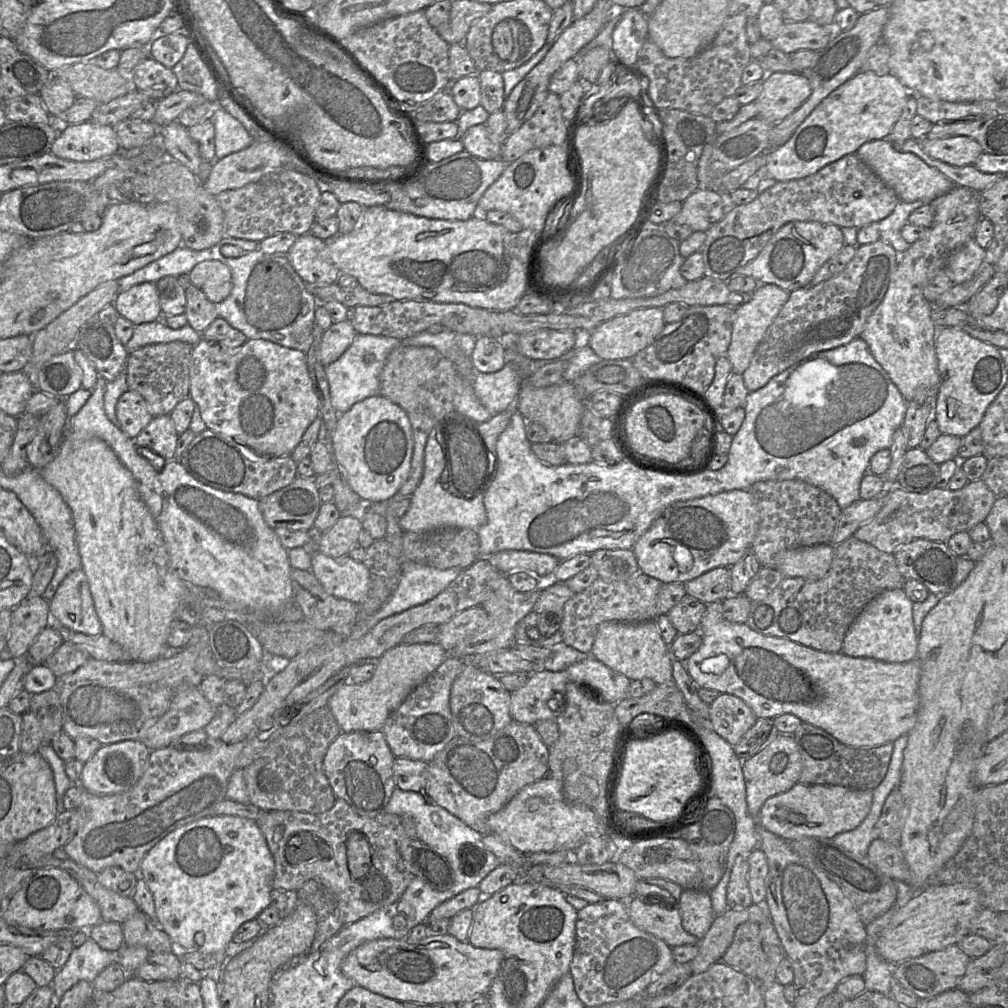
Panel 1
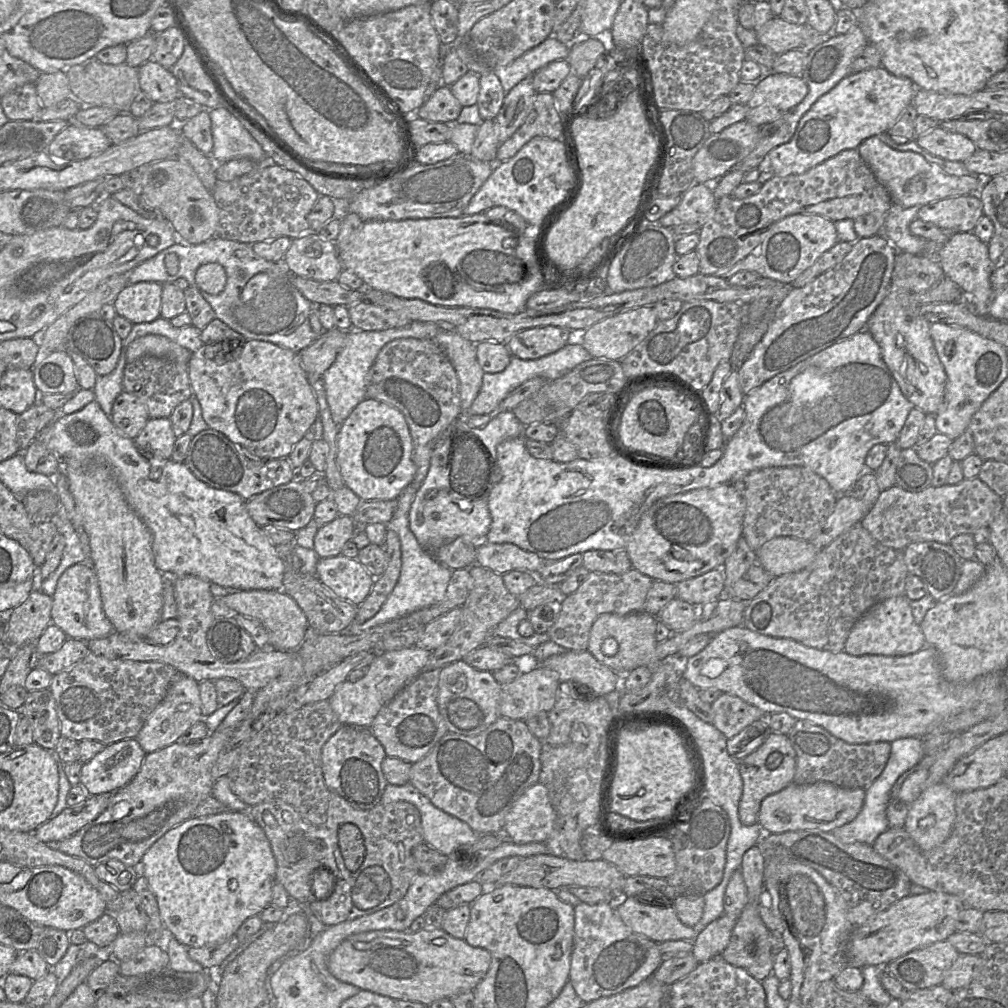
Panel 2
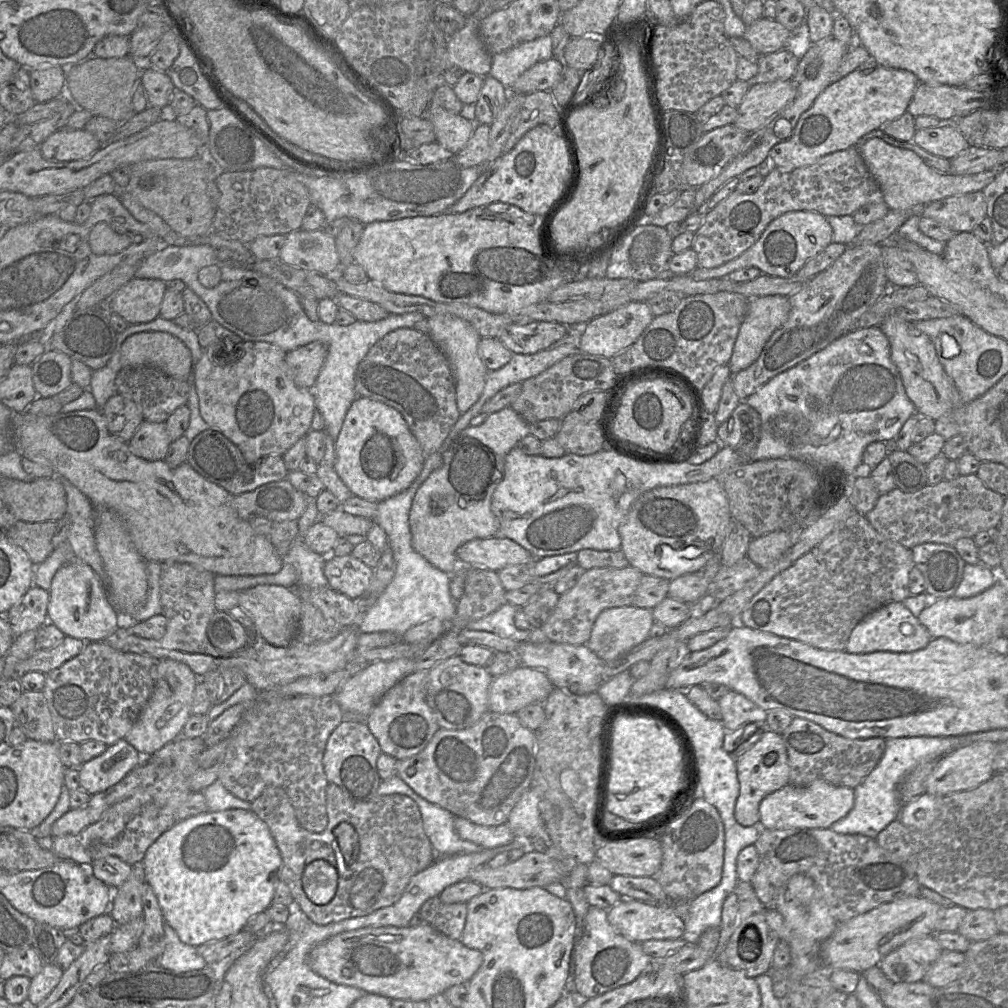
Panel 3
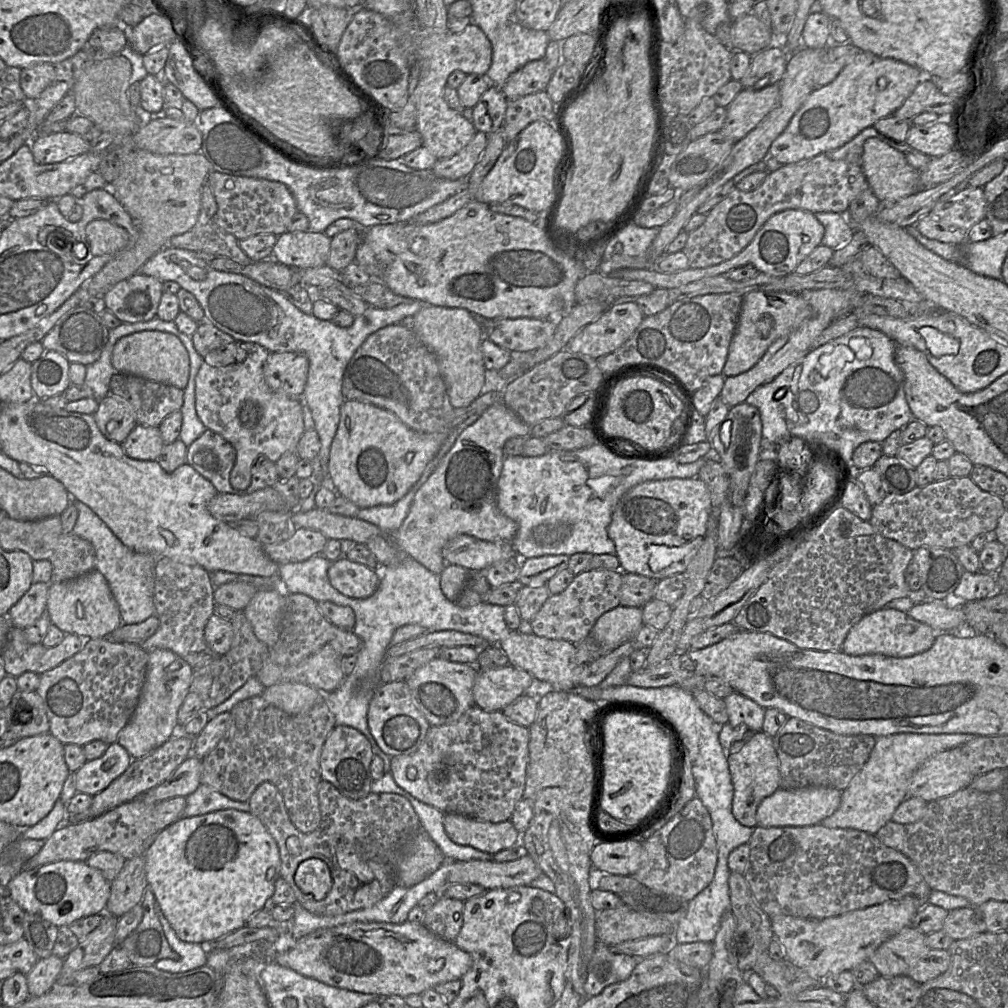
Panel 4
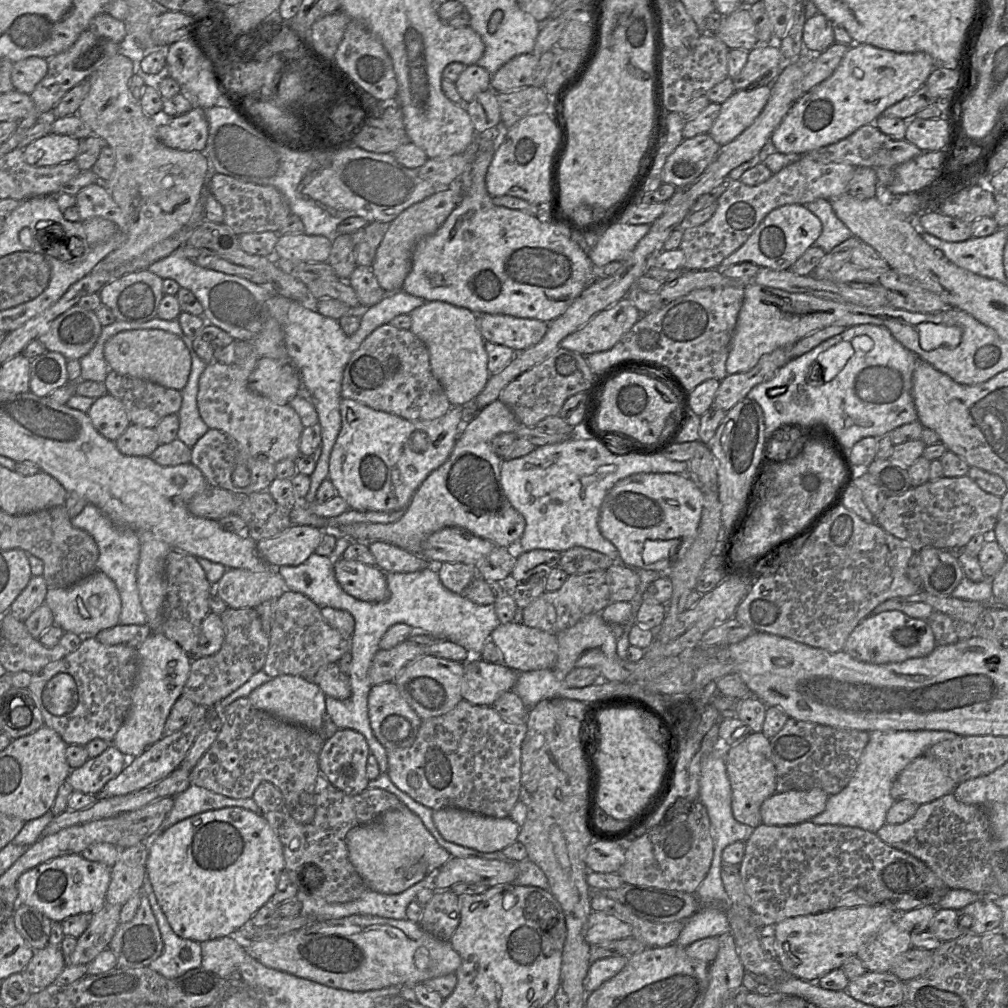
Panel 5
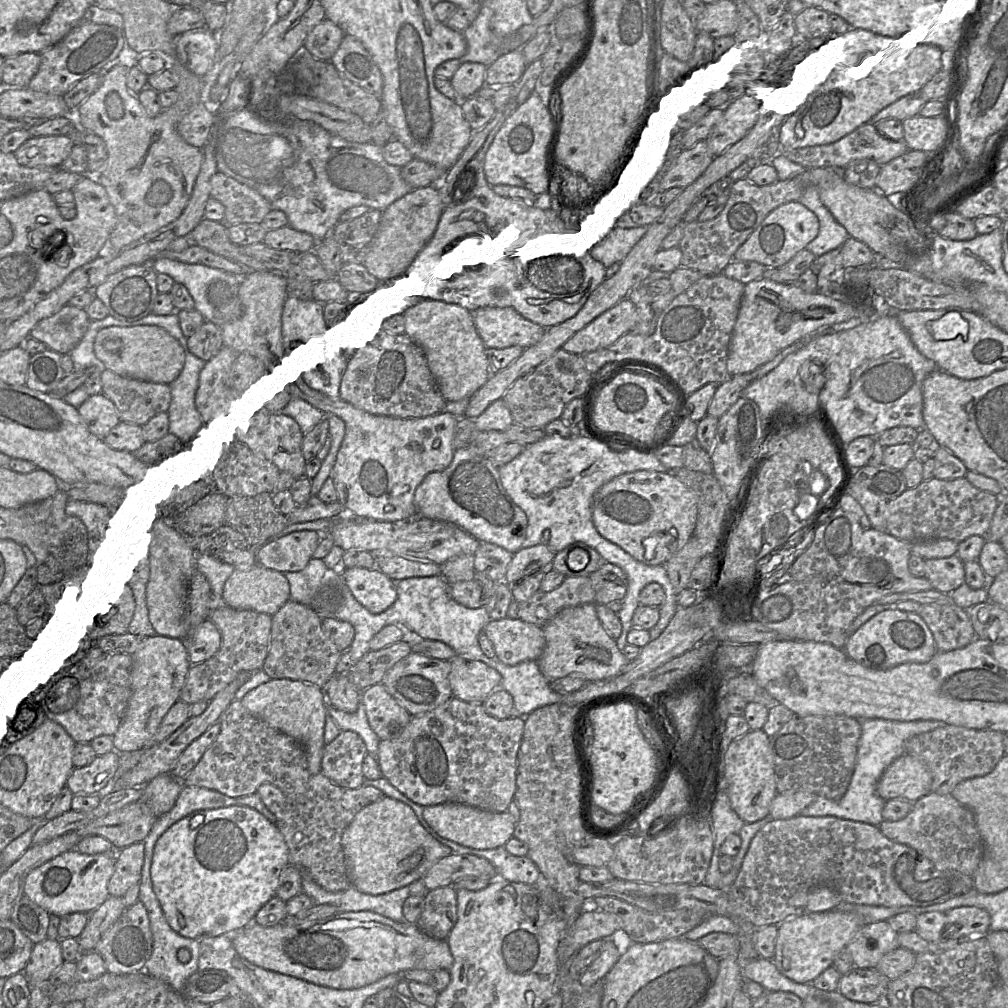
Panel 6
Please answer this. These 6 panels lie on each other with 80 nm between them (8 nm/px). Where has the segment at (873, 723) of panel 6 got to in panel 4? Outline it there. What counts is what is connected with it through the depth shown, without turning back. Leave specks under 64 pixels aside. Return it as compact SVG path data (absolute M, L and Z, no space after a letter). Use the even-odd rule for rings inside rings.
M896 733L876 737L876 744L868 761L852 778L849 785L841 791L842 796L839 808L832 815L822 820L820 824L827 828L856 829L875 835L882 826L892 820L892 816L897 807L909 797L908 788L911 778L920 766L935 754L960 747L976 736L979 735L969 733Z

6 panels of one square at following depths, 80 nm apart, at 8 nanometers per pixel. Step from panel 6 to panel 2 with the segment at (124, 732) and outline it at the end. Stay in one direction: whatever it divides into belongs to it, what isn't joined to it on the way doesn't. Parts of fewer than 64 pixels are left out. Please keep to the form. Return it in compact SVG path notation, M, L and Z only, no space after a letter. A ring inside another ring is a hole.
M177 674L164 699L150 714L135 739L146 754L152 753L178 742L194 723L203 719L199 683L186 675Z

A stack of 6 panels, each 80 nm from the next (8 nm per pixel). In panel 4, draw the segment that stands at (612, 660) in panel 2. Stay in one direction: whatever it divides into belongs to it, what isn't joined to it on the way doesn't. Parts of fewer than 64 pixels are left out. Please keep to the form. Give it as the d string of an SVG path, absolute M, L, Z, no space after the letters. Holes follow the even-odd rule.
M617 606L602 614L589 636L608 653L620 645L634 641L643 624L642 608Z

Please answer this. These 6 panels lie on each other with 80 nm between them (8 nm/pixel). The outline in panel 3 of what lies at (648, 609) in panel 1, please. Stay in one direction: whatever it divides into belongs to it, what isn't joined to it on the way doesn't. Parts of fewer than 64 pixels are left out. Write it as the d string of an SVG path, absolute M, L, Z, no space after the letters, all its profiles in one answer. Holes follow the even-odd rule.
M630 565L623 569L593 568L586 570L577 584L562 594L541 630L553 643L586 645L598 615L611 608L632 606L642 574Z

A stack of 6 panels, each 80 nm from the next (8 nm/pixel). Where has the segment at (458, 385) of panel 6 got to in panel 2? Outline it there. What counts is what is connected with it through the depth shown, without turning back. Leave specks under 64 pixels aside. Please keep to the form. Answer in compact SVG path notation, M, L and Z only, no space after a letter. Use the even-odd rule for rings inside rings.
M440 329L434 340L446 352L459 380L461 410L467 411L482 385L483 369L476 357L476 345L460 334Z

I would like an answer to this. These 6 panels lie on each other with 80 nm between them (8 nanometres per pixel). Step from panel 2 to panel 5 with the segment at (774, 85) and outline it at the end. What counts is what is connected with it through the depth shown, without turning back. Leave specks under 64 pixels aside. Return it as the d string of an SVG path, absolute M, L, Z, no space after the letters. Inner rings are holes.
M769 86L735 91L720 104L719 116L708 135L720 146L730 143L754 122L769 97Z

